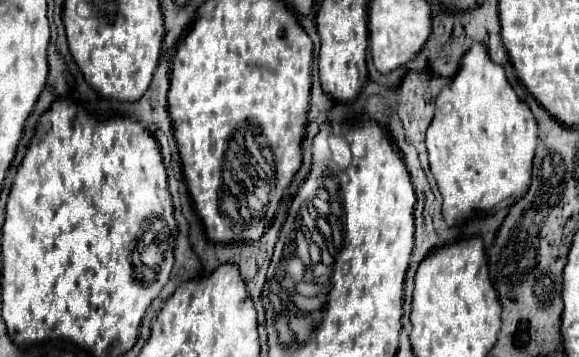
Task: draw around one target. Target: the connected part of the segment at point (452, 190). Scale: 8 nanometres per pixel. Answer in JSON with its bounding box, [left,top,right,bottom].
[425,44,537,224]

